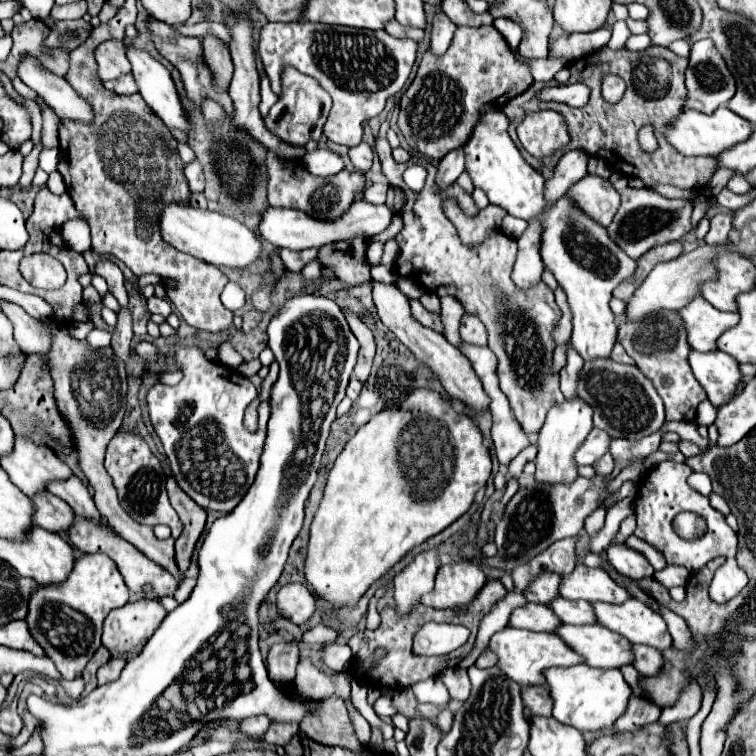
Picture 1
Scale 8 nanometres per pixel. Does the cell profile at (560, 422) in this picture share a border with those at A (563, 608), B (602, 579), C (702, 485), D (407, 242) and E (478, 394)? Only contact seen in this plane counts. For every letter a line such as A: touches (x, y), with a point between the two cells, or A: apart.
A: apart
B: apart
C: apart
D: touches (546, 415)
E: apart

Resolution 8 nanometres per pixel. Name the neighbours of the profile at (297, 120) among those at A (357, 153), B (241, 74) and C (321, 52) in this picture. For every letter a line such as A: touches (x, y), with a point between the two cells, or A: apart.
A: apart
B: touches (278, 138)
C: touches (317, 81)

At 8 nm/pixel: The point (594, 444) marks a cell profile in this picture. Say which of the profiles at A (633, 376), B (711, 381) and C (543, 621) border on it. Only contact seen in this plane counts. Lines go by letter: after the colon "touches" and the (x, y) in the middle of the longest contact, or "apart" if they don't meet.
A: touches (603, 431)
B: apart
C: apart

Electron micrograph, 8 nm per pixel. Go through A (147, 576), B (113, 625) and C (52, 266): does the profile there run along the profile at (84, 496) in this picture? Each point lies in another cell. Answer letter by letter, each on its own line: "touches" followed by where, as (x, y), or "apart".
A: touches (90, 518)
B: apart
C: apart

